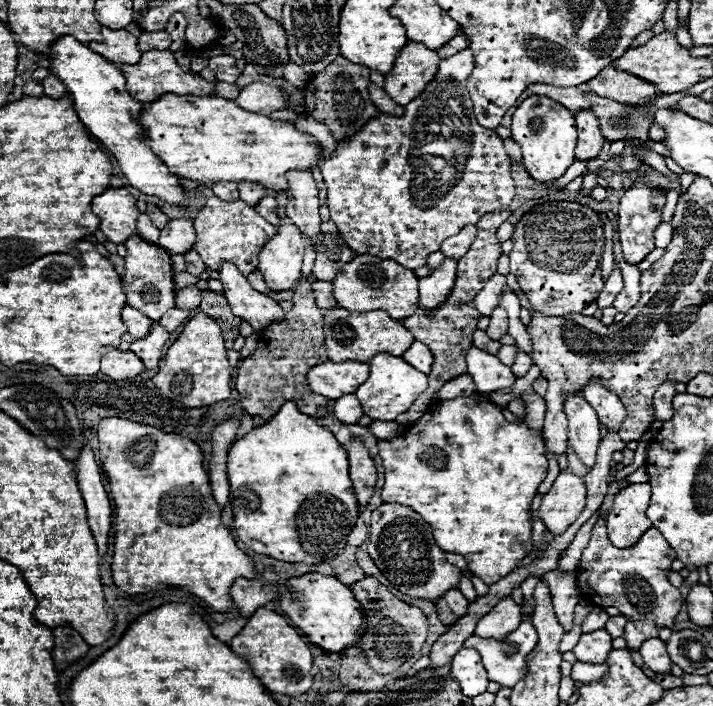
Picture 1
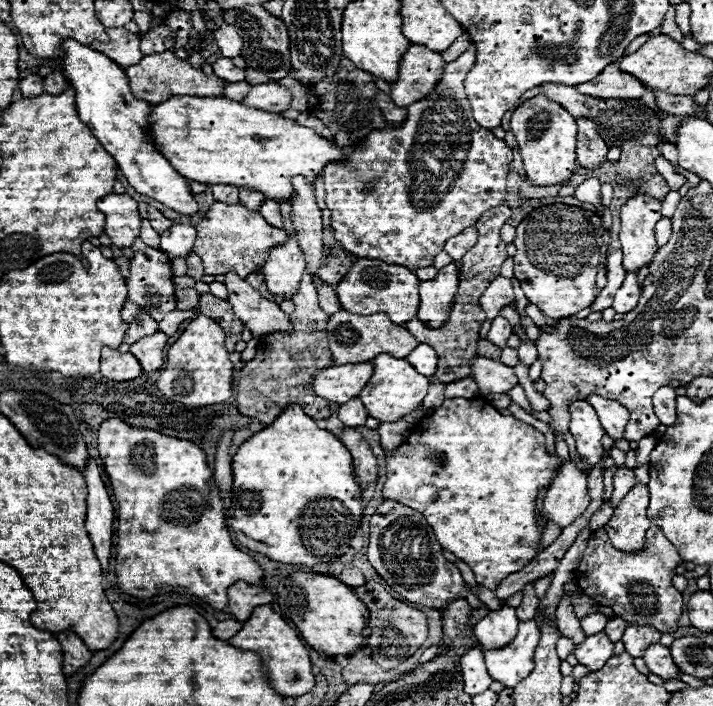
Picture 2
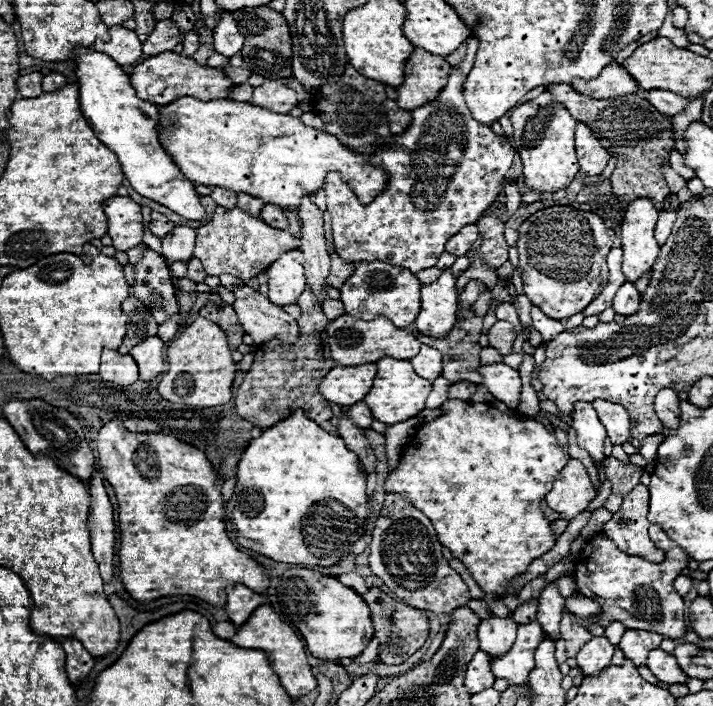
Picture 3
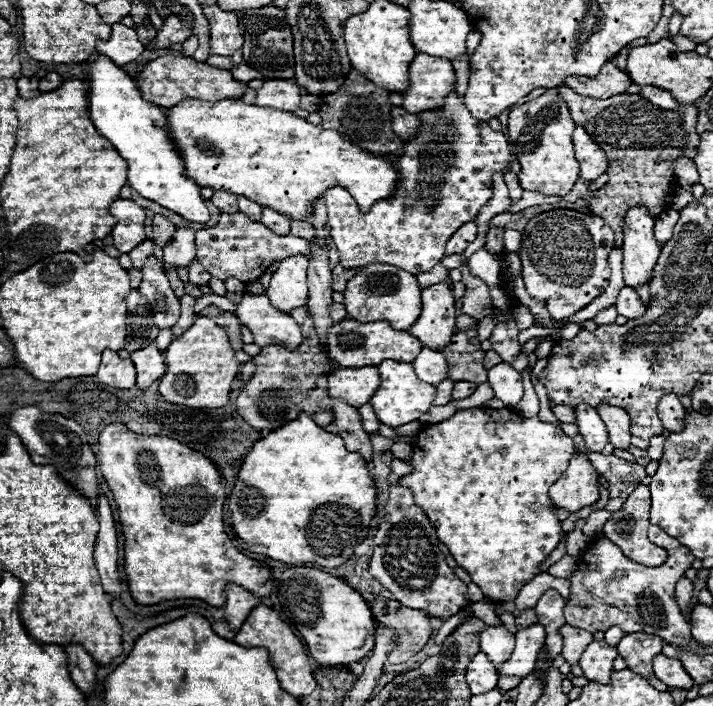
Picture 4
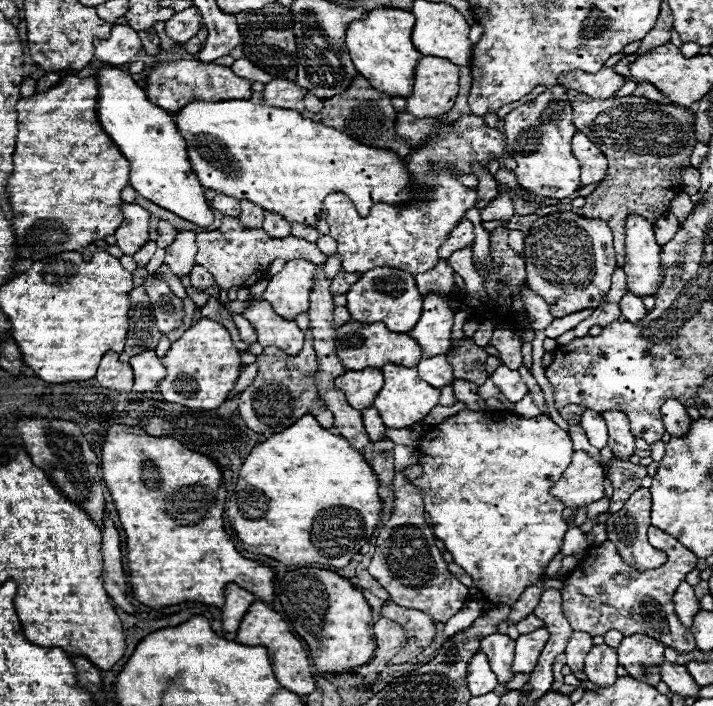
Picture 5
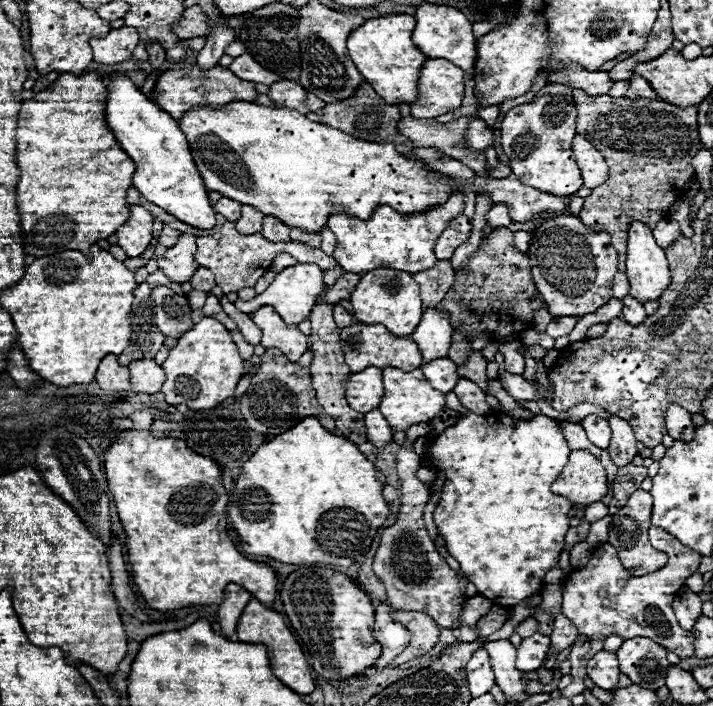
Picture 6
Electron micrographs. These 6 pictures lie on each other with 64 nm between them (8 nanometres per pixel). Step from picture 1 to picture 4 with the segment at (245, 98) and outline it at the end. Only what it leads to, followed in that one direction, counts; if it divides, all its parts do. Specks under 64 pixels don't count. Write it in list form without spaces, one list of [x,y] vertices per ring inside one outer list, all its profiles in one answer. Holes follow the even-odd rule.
[[[266,80],[258,90],[256,104],[294,112],[300,108],[302,94],[306,94],[306,90],[290,80]]]

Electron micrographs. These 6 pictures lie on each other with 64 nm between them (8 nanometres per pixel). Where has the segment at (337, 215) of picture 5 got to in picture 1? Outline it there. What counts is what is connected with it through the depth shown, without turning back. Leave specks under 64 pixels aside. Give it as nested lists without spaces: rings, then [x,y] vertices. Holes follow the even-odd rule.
[[[470,48],[442,60],[432,84],[428,84],[428,88],[418,98],[406,104],[404,116],[376,116],[376,120],[370,120],[364,130],[356,132],[356,136],[344,138],[338,144],[334,156],[320,164],[328,192],[326,204],[330,208],[332,220],[354,254],[396,260],[404,268],[416,270],[426,264],[432,252],[440,250],[442,240],[458,234],[468,224],[476,224],[484,214],[510,206],[514,198],[510,156],[496,132],[480,128],[474,118],[472,100],[466,90],[466,78],[472,68],[474,56]],[[430,124],[442,126],[442,140],[448,142],[448,154],[436,154],[444,160],[442,170],[432,170],[432,166],[426,162],[426,138],[422,136],[426,136],[426,126]]]

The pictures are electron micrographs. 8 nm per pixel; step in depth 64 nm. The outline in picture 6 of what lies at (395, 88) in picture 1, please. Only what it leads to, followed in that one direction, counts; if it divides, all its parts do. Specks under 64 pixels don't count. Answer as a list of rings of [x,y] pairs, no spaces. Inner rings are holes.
[[[426,60],[418,80],[418,100],[410,106],[416,118],[436,118],[460,108],[464,72],[446,60]]]

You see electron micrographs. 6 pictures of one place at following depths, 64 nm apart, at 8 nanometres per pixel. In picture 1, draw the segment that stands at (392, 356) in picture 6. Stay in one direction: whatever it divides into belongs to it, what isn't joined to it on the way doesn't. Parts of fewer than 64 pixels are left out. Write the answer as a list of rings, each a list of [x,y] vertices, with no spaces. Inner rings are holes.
[[[336,306],[334,310],[326,310],[324,334],[326,334],[328,356],[334,362],[344,362],[344,360],[366,360],[366,362],[370,362],[372,356],[376,356],[378,352],[402,356],[408,350],[408,346],[414,344],[414,336],[400,322],[392,320],[384,310],[350,312],[350,310]]]

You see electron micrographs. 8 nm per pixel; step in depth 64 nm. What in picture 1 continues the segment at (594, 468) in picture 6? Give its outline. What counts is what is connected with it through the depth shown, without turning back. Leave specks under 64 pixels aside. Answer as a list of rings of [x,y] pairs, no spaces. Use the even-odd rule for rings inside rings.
[[[570,468],[562,470],[554,480],[550,492],[542,498],[540,518],[552,534],[564,532],[586,506],[586,486],[584,478],[576,476]]]

